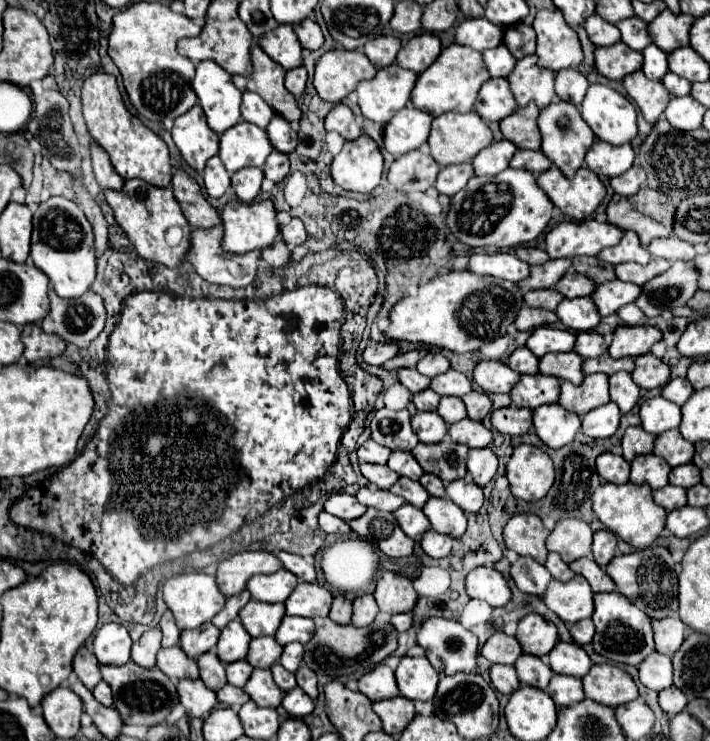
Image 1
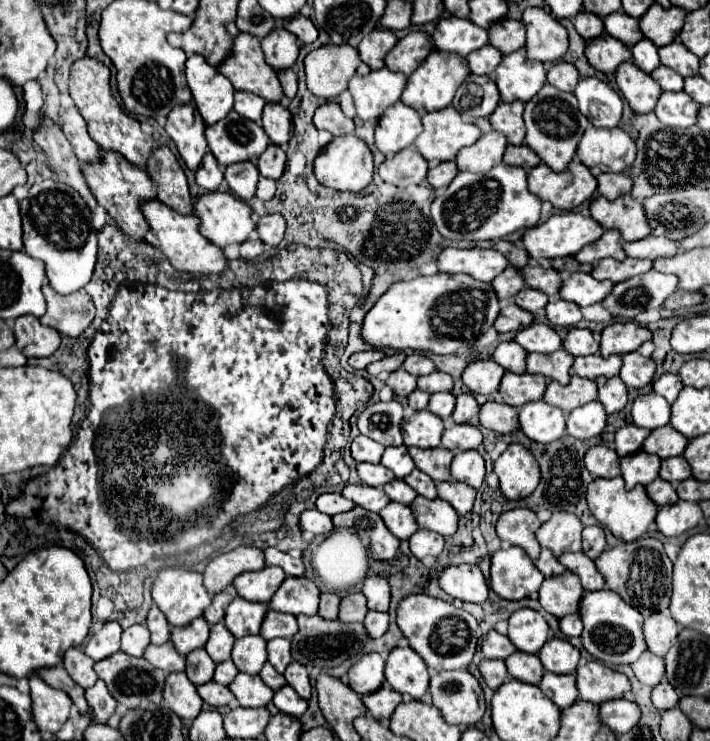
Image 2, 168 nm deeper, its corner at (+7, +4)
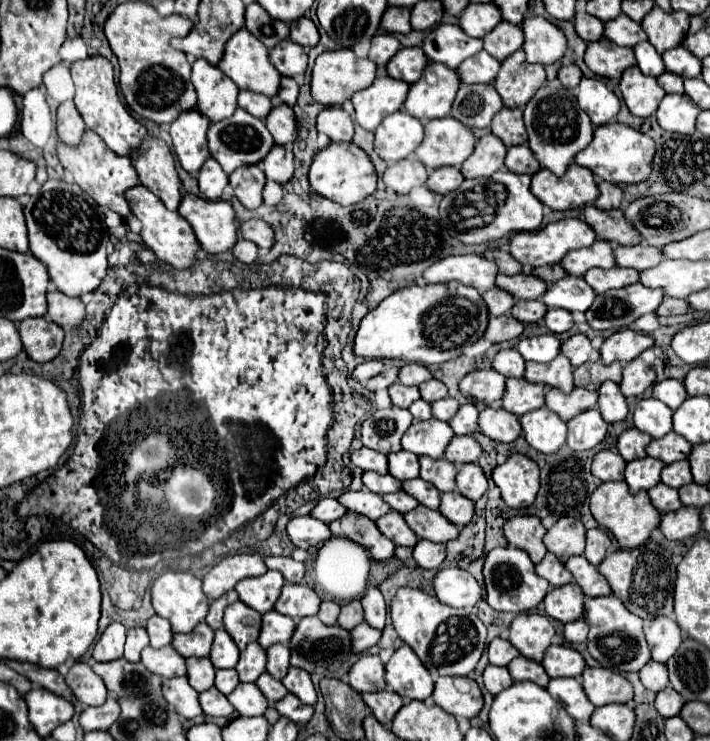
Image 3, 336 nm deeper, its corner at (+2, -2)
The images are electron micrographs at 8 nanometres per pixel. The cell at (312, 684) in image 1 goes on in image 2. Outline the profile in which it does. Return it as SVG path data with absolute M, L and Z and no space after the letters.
M292 661L292 663L286 667L284 677L286 677L288 685L294 687L296 693L298 693L302 699L310 699L310 679L308 679L306 667L302 667L300 663Z

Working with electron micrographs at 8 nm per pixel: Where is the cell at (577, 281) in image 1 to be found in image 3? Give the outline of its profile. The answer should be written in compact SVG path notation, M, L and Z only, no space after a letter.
M531 271L513 277L501 275L497 279L497 287L507 289L515 299L541 299L547 291L547 283L543 283L543 279L535 277Z

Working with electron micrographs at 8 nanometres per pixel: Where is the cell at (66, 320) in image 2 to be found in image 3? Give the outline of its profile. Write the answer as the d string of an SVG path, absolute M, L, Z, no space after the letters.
M49 285L49 289L47 289L47 301L49 301L47 317L53 323L57 323L59 327L63 327L63 329L81 327L81 323L87 319L83 301L63 295L55 285Z

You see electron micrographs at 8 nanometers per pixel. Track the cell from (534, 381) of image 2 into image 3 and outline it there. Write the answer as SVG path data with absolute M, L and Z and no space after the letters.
M507 379L507 391L503 395L503 409L521 417L523 413L529 413L529 411L535 411L541 407L545 407L545 385L529 383L525 379Z

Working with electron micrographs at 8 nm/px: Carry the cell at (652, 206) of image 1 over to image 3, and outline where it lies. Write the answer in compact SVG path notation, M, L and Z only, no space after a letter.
M587 205L583 215L597 233L597 239L613 241L617 245L639 245L643 239L641 233L631 225L631 221L625 219L621 209L603 211L595 205Z

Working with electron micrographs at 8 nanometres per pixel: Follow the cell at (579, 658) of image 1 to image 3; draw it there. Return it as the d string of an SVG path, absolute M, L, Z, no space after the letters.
M549 645L541 665L545 667L549 677L579 677L585 669L585 659L571 647Z

